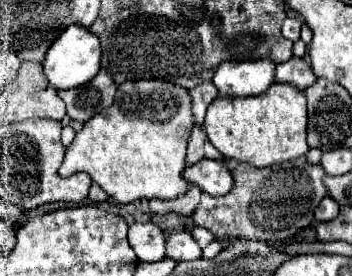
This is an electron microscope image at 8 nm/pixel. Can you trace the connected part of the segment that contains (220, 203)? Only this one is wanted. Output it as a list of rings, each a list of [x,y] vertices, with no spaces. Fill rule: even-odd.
[[[306,157],[284,161],[264,169],[256,169],[246,163],[234,167],[234,187],[224,197],[202,195],[192,219],[196,225],[206,227],[216,239],[260,239],[282,241],[296,235],[300,229],[314,221],[314,209],[326,195],[322,183],[324,171],[320,165],[310,165]]]

